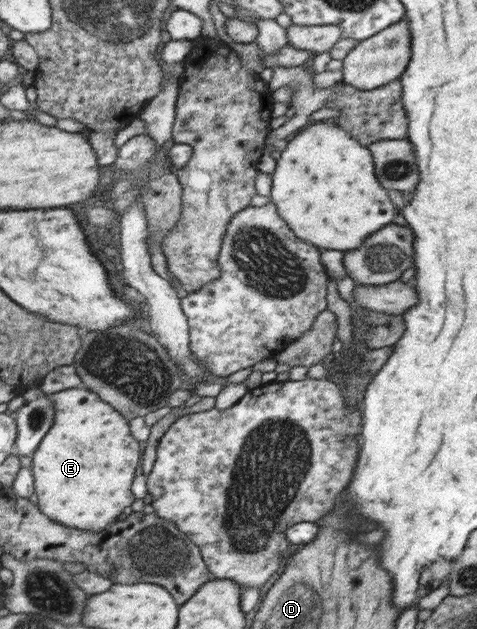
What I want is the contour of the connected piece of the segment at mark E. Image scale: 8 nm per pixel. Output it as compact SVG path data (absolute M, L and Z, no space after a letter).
M87 387L67 389L48 394L48 397L54 403L55 421L32 456L34 487L36 495L39 495L38 501L41 501L38 506L45 515L65 527L103 531L118 522L119 515L135 503L136 495L131 491L131 485L143 457L141 441L134 436L129 420Z

